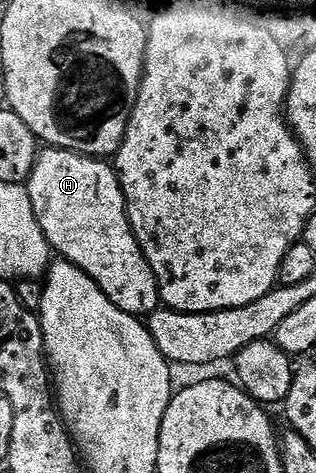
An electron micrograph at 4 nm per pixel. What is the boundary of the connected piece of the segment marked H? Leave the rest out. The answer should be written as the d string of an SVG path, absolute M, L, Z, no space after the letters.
M47 147L36 156L35 166L25 184L33 203L33 215L37 215L37 223L41 223L41 231L45 231L45 239L52 250L62 260L85 271L85 275L89 275L89 279L93 279L93 283L105 291L105 299L109 299L113 307L140 319L160 308L159 284L131 230L119 176L106 160L86 157L68 149Z

